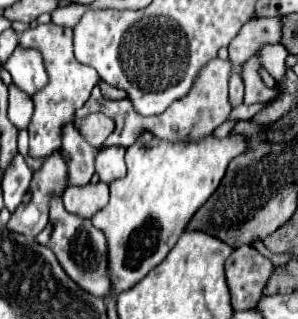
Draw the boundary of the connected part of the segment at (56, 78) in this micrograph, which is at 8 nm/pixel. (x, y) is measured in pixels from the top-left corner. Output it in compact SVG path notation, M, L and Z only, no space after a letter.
M54 23L36 25L26 29L20 35L20 45L24 49L38 49L44 57L44 67L48 73L48 85L32 97L34 101L34 117L28 127L30 133L30 155L32 157L48 157L54 149L58 151L62 145L62 129L68 123L74 123L76 109L84 107L90 97L92 87L100 81L98 73L92 67L86 67L76 61L72 53L72 29L58 27Z

